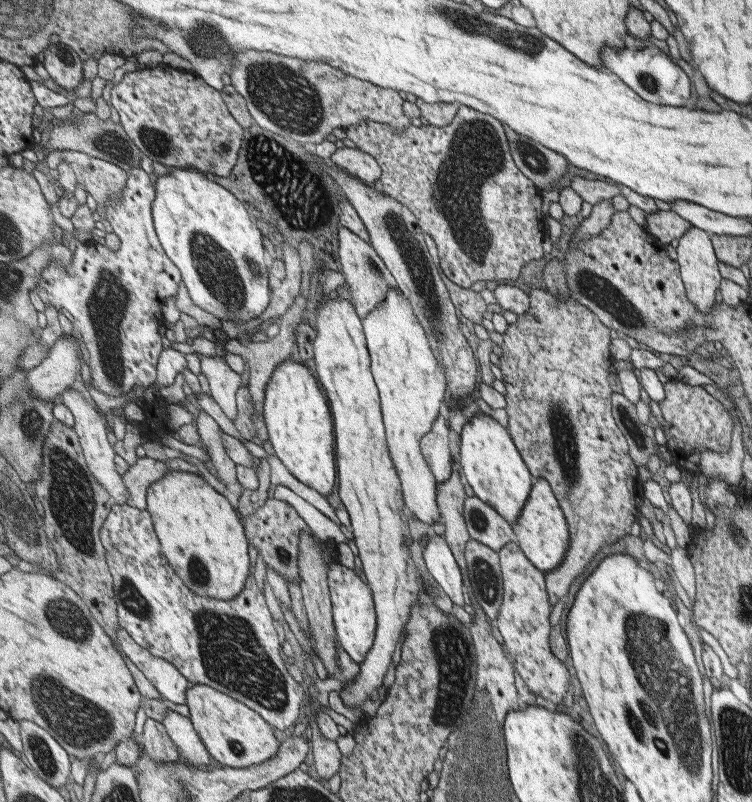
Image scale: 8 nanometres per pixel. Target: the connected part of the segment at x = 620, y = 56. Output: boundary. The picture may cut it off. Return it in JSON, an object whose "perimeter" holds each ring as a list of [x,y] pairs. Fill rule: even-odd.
{"perimeter":[[[646,45],[639,50],[603,48],[602,62],[602,68],[615,72],[615,76],[618,76],[619,80],[625,82],[629,88],[635,88],[635,92],[639,92],[639,96],[643,96],[643,100],[647,100],[647,102],[663,104],[663,106],[685,106],[687,98],[691,96],[691,90],[689,90],[691,86],[689,86],[687,76],[681,72],[681,68],[677,64],[673,64],[669,60],[667,54],[663,54],[655,46]]]}

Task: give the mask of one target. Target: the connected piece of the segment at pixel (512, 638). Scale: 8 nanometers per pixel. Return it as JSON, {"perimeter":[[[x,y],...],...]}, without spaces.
{"perimeter":[[[515,542],[508,543],[497,551],[497,558],[502,576],[502,603],[497,613],[497,619],[491,621],[503,639],[503,652],[511,662],[515,675],[531,690],[545,700],[555,704],[567,698],[568,683],[567,668],[556,655],[553,655],[547,643],[549,636],[549,613],[551,606],[544,585],[544,572],[537,570],[525,558]]]}

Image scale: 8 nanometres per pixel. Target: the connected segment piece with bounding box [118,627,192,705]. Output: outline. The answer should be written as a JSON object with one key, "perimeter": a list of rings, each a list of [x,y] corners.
{"perimeter":[[[120,627],[118,644],[129,658],[147,675],[157,690],[175,704],[187,704],[190,680],[172,663],[143,648],[128,630]]]}

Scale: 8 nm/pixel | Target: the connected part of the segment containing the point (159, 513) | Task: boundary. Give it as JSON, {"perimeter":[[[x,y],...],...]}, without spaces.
{"perimeter":[[[175,468],[151,485],[147,494],[147,510],[154,518],[162,553],[193,592],[225,601],[233,600],[243,592],[245,582],[250,580],[249,572],[253,562],[249,556],[249,540],[240,514],[237,514],[224,494],[219,494],[205,478]]]}

